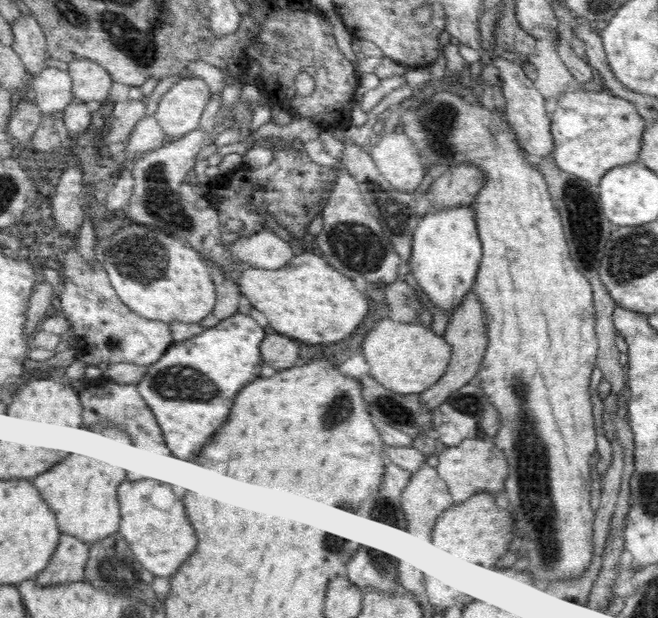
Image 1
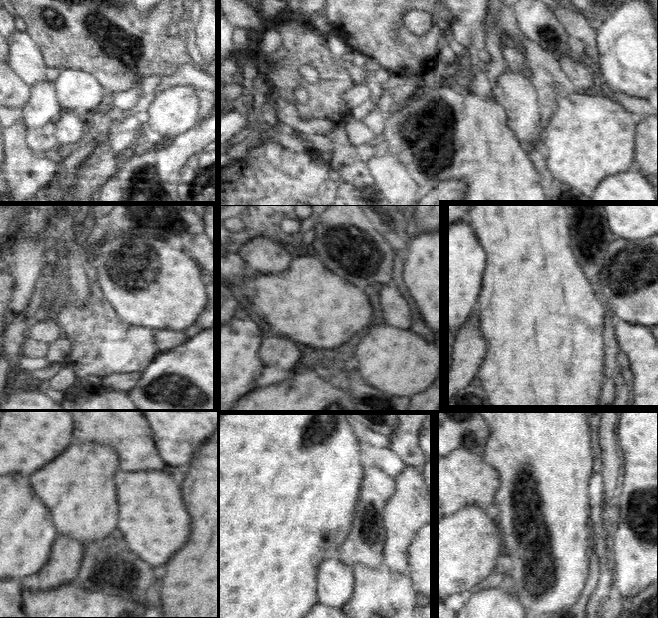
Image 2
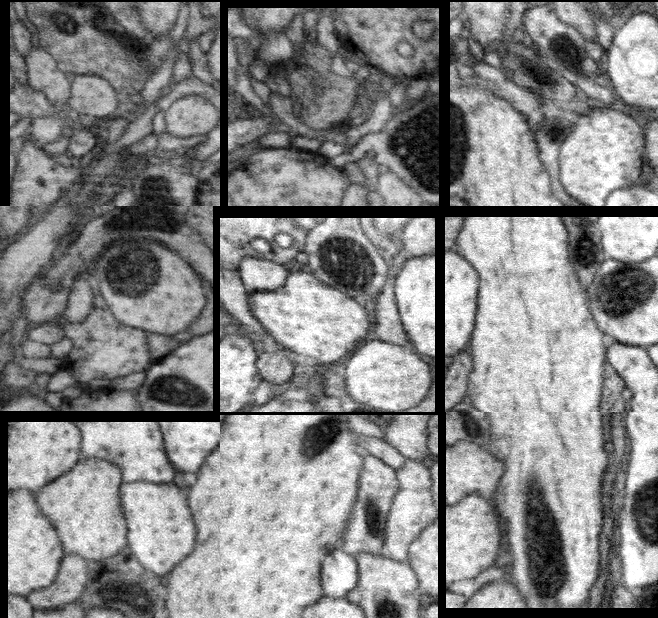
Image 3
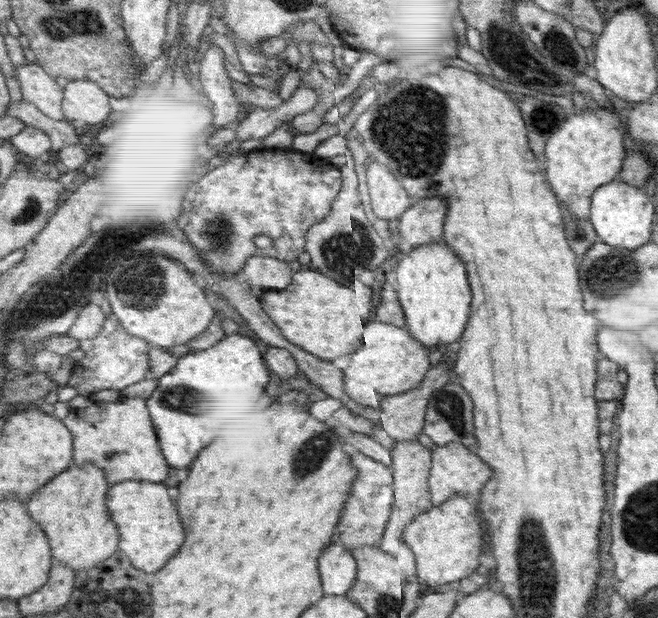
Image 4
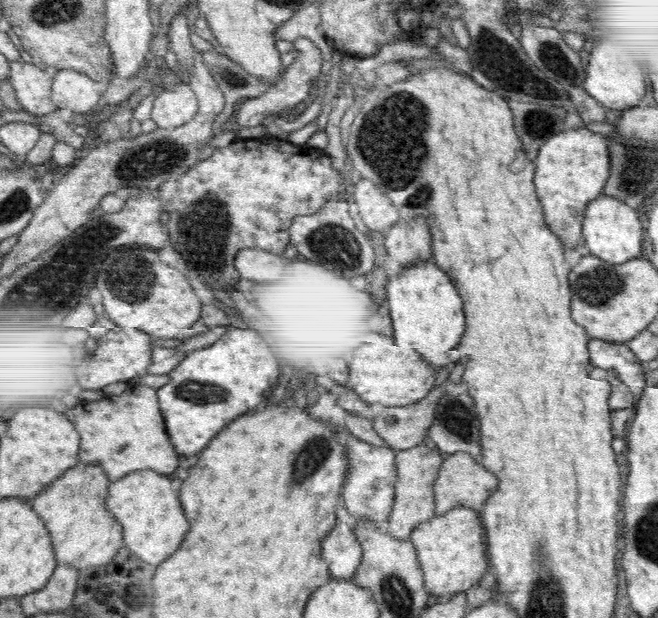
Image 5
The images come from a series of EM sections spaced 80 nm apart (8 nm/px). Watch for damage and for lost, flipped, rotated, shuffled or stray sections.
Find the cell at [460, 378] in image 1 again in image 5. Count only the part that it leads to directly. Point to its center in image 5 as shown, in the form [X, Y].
[405, 428]

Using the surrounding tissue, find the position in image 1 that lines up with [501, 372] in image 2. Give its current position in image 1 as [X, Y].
[495, 369]

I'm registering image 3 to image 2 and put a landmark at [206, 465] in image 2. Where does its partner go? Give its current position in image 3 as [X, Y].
[217, 476]

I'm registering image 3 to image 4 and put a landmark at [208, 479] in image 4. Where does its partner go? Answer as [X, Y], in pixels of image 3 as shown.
[215, 479]

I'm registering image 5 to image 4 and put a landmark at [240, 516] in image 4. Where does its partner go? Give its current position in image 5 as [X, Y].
[249, 508]

